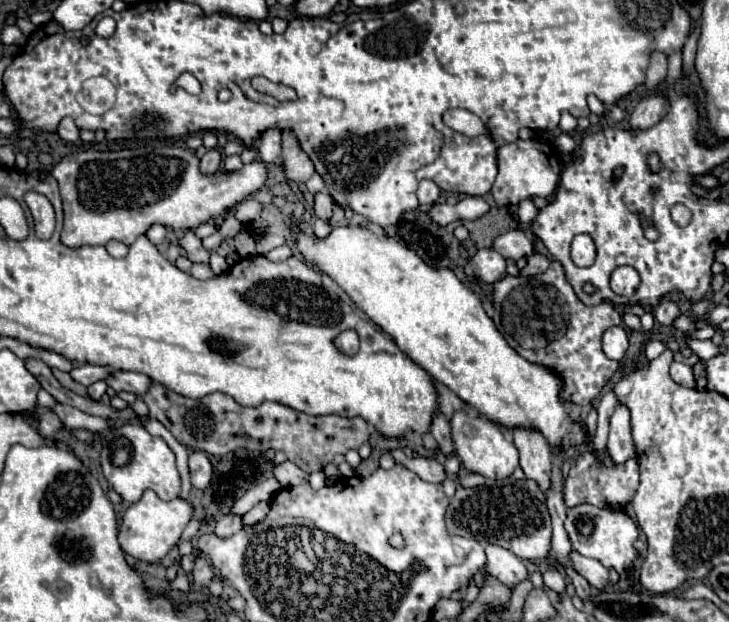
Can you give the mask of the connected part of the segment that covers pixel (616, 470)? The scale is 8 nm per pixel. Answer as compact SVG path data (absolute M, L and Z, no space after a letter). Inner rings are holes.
M583 451L577 459L577 463L571 467L567 479L565 479L565 505L575 507L581 503L589 503L595 507L607 507L607 509L625 509L625 505L633 499L633 493L637 491L639 483L639 465L637 459L627 459L627 463L601 467L591 451Z

